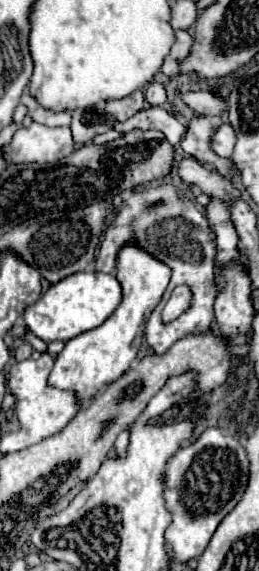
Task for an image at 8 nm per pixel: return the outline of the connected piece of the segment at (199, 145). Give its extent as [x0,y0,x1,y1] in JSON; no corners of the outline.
[181,116,235,178]

